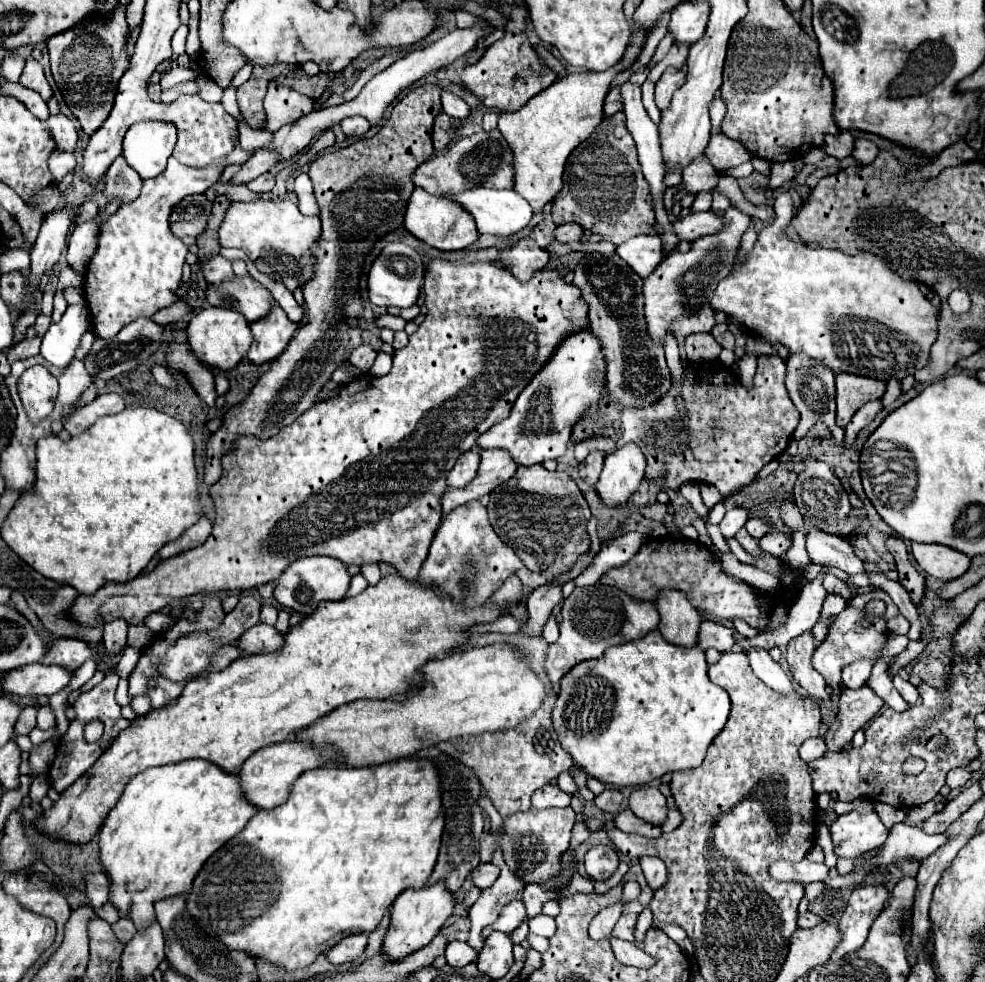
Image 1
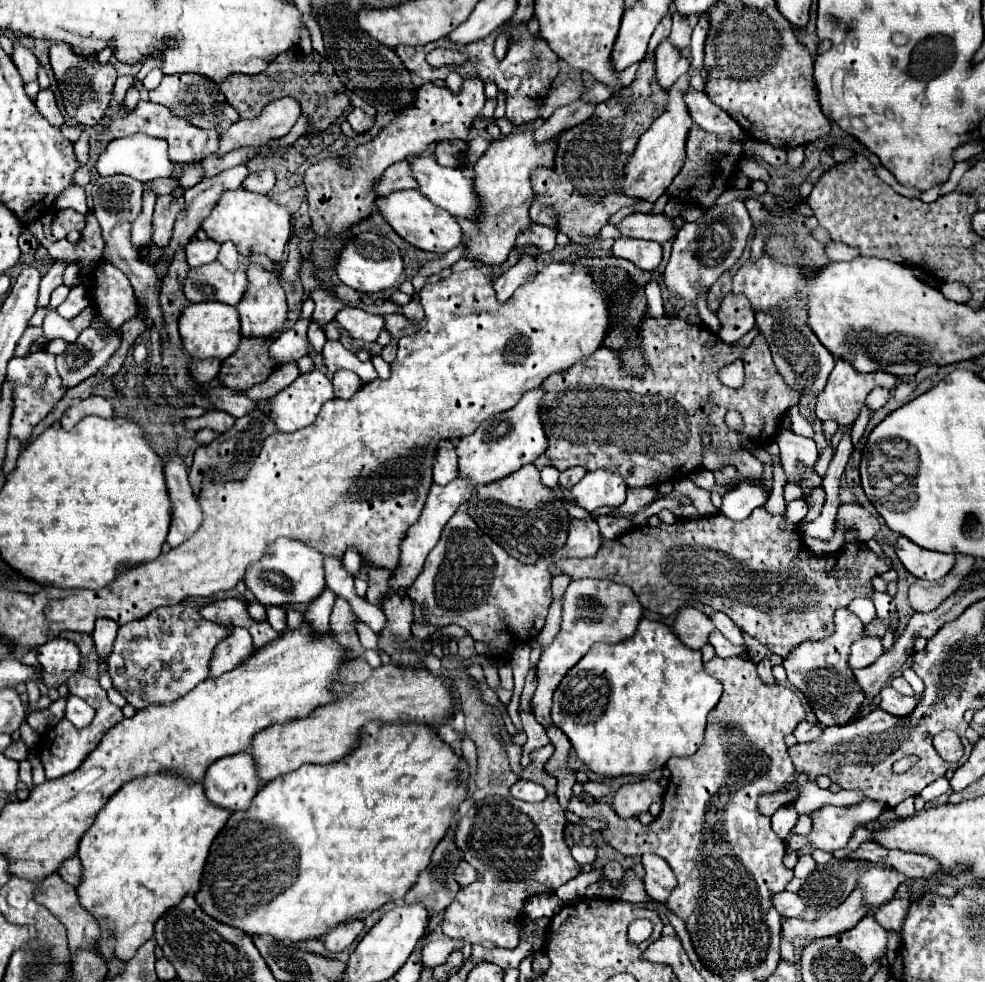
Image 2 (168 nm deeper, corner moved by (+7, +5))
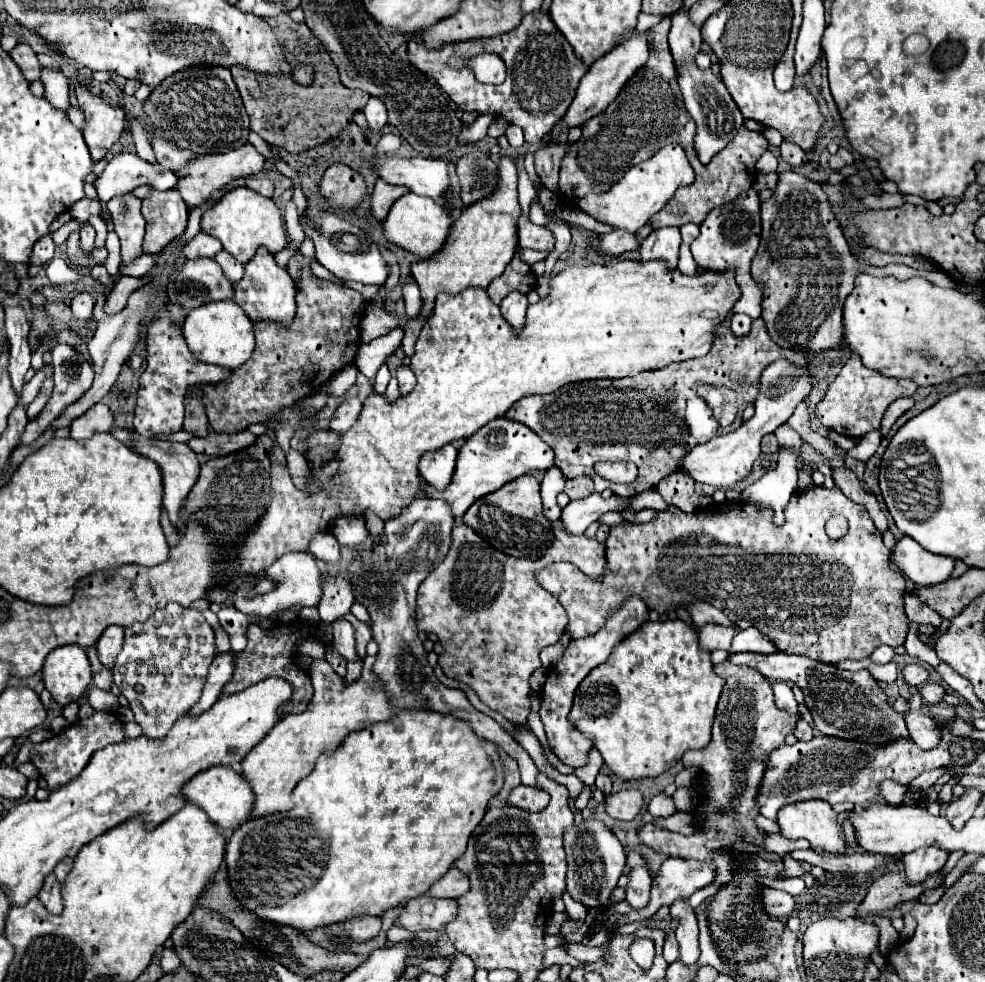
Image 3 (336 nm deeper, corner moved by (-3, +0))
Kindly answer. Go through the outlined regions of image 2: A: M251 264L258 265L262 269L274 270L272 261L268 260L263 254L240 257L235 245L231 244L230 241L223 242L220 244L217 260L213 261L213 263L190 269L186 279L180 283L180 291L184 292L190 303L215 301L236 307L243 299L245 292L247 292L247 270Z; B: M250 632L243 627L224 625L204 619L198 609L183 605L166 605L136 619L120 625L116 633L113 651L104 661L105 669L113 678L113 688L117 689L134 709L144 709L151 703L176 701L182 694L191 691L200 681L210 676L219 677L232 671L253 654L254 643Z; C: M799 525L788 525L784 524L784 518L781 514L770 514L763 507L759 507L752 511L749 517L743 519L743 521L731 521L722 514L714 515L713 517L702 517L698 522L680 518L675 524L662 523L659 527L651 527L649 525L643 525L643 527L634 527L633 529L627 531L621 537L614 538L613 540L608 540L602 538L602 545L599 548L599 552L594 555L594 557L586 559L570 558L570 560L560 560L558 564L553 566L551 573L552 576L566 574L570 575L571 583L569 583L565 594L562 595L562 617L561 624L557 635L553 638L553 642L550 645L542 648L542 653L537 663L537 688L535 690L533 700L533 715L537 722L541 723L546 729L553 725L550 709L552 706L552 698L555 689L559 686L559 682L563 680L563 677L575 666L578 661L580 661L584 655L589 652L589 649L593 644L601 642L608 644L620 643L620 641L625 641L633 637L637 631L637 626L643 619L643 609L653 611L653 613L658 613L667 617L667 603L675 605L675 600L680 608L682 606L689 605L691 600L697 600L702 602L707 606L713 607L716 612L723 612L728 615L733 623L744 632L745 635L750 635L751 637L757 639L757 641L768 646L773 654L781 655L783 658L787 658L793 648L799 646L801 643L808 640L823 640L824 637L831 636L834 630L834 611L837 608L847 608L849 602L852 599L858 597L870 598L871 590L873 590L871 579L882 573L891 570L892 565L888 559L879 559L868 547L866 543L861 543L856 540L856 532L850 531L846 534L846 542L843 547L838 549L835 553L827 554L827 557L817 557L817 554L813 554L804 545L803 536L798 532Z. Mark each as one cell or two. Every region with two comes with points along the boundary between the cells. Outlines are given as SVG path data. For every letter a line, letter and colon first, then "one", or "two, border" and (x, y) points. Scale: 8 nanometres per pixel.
A: two, border (241, 257), (233, 269), (226, 268), (218, 260), (216, 261)
B: two, border (234, 627), (214, 647), (209, 664), (210, 675)
C: two, border (572, 580), (587, 577), (610, 579), (624, 583), (634, 592), (638, 602), (644, 608)

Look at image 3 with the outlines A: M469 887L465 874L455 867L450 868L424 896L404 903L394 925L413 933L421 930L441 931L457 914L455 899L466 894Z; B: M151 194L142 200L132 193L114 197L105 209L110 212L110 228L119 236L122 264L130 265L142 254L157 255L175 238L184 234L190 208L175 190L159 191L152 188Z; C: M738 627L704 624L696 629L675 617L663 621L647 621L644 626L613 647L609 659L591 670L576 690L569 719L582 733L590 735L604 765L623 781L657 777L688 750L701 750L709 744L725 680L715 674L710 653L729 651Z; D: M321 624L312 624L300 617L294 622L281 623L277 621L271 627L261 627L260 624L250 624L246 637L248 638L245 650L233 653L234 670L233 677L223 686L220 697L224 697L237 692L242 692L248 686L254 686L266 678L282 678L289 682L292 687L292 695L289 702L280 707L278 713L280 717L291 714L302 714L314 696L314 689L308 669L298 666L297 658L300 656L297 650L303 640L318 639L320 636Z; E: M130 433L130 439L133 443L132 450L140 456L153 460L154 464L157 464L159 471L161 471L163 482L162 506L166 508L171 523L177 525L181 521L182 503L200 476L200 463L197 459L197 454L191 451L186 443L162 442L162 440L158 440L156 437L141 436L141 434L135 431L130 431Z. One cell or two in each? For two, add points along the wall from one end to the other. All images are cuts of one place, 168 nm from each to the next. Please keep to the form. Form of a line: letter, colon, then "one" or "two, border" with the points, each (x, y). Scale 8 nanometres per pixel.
A: two, border (426, 894), (433, 898), (454, 899)
B: two, border (142, 200), (140, 203), (140, 213), (145, 223), (141, 243), (142, 253)
C: two, border (697, 629), (698, 644), (709, 653)
D: one
E: one

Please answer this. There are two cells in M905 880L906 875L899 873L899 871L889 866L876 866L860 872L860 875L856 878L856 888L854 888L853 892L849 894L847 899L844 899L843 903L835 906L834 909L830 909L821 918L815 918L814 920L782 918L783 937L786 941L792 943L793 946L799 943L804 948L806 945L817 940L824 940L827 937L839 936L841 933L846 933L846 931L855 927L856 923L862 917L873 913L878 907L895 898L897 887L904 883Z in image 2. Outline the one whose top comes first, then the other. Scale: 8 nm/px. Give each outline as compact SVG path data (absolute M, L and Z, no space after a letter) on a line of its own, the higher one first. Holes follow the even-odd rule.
M876 866L860 872L856 888L862 893L864 908L874 912L878 907L895 898L897 887L904 883L906 875L889 866Z
M854 888L843 903L830 909L821 918L814 920L782 918L783 937L793 946L799 943L804 948L817 940L846 933L855 927L862 917L870 913L870 910L863 906L862 893L859 889Z

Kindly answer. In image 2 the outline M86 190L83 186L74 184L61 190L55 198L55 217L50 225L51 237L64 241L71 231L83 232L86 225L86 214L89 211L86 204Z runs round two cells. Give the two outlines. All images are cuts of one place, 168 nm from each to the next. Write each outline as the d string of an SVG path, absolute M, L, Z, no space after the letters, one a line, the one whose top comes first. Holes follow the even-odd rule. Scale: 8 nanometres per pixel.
M74 184L73 186L66 187L65 190L61 190L58 198L55 198L54 209L63 210L65 208L76 209L81 213L87 214L89 209L86 204L86 190L83 186Z
M76 209L55 210L54 216L50 225L50 235L58 241L64 241L66 235L71 231L83 232L83 228L85 228L86 214L76 211Z

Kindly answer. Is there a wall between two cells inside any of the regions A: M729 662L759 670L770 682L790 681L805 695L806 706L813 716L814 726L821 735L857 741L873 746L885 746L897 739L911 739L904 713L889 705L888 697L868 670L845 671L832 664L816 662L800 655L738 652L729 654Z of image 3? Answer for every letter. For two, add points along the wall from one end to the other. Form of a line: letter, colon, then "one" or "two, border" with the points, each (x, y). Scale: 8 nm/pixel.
A: one

